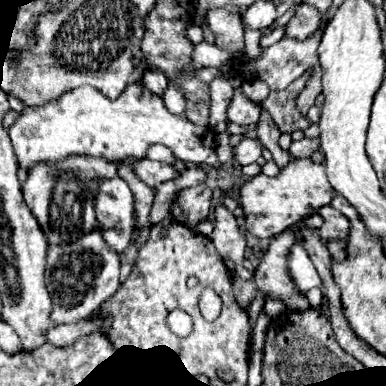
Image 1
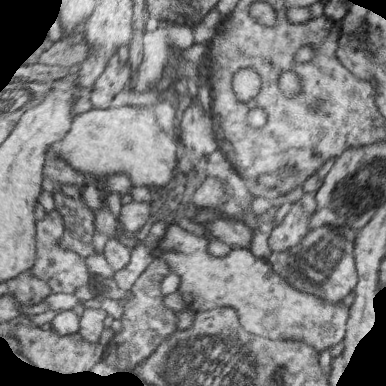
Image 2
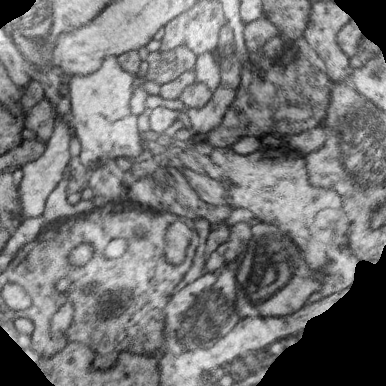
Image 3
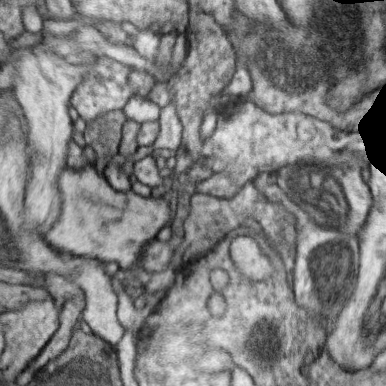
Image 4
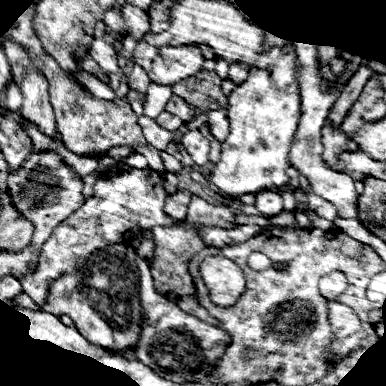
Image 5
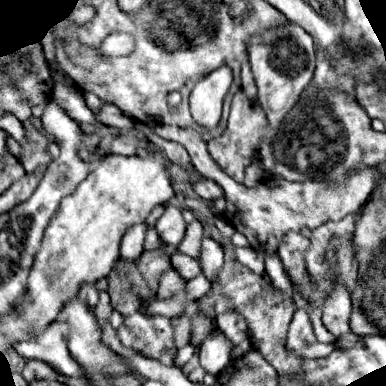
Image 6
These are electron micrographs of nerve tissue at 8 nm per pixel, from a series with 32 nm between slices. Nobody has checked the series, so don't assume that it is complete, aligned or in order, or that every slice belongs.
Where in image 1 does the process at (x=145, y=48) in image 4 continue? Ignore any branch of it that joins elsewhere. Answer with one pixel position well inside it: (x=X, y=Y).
(x=259, y=16)

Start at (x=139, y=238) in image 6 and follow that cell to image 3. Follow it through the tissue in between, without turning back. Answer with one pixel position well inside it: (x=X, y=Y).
(x=137, y=105)

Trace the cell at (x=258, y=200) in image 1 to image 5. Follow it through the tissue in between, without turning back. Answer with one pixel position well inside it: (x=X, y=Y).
(x=262, y=122)

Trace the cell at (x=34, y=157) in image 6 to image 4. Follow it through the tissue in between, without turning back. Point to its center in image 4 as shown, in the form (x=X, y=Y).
(x=60, y=287)

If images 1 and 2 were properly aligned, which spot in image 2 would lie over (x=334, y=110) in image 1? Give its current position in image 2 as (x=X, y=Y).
(x=22, y=189)

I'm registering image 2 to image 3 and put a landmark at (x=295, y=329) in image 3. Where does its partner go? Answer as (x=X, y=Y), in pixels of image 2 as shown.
(x=372, y=284)

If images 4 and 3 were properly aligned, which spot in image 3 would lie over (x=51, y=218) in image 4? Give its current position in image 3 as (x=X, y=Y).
(x=82, y=68)

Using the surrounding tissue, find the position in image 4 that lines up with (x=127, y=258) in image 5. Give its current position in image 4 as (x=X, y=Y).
(x=286, y=183)

